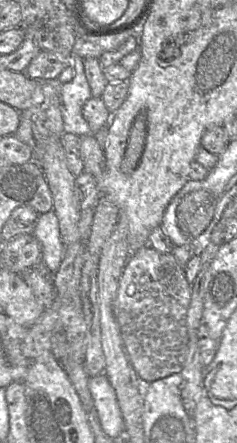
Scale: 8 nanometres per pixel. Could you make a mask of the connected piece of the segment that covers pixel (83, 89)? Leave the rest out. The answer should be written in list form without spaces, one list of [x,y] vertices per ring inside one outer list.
[[[72,54],[68,66],[73,67],[75,76],[70,82],[59,85],[64,131],[79,137],[93,135],[82,115],[84,104],[92,97],[83,60]]]

